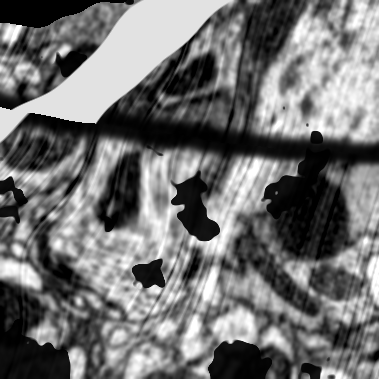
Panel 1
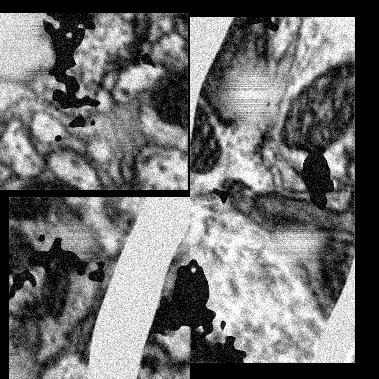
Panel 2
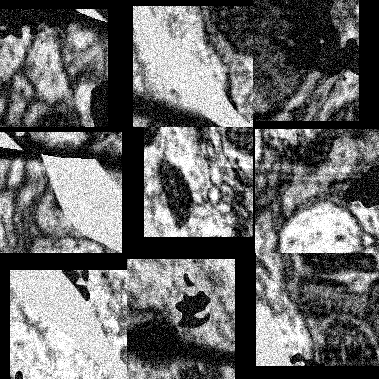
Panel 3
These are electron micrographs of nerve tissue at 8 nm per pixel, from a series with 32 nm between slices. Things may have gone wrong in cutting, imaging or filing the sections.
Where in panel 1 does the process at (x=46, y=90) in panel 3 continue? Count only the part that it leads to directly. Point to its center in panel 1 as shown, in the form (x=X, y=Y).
(x=194, y=342)

